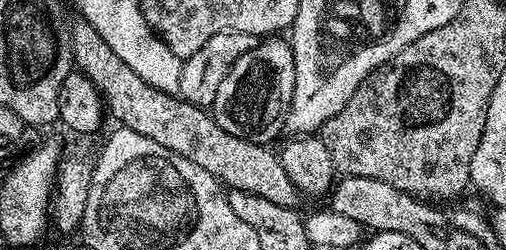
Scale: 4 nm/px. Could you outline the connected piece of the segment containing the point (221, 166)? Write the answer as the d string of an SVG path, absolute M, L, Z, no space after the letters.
M83 20L74 21L69 42L73 46L74 67L95 83L107 105L108 113L110 110L121 121L118 123L124 129L139 132L139 136L147 136L147 140L155 140L155 144L163 144L163 148L191 160L191 164L199 164L199 168L203 168L203 172L211 172L211 176L215 176L222 187L263 196L263 200L271 200L271 204L290 208L300 207L303 195L300 190L295 188L295 184L291 184L291 176L287 176L280 157L274 151L272 154L267 147L260 146L253 138L240 138L231 136L231 132L223 132L223 128L219 128L219 124L215 124L213 115L208 109L193 106L177 94L165 94L159 88L151 88L151 84L147 84L147 80L135 76L135 72L131 72L131 68L127 68L127 64L123 64L123 60L119 60L119 56L115 56L115 52L111 52L107 40L103 40L103 36L99 36L99 32L95 32L95 28L91 28L91 24L87 24Z

